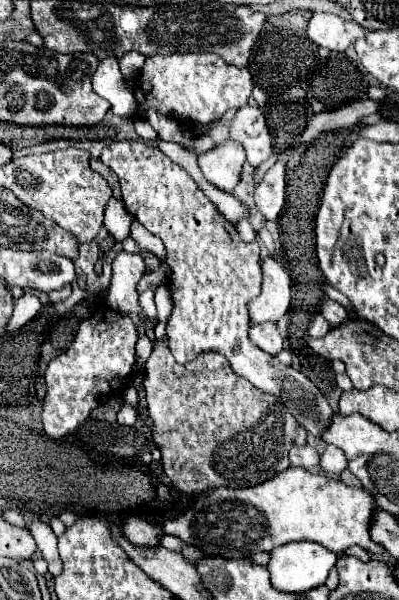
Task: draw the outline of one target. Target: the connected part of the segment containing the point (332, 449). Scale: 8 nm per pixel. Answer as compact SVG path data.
M326 446L326 450L322 452L322 460L320 460L320 466L326 470L326 472L342 472L346 468L346 458L344 458L344 452L338 448L338 446Z

